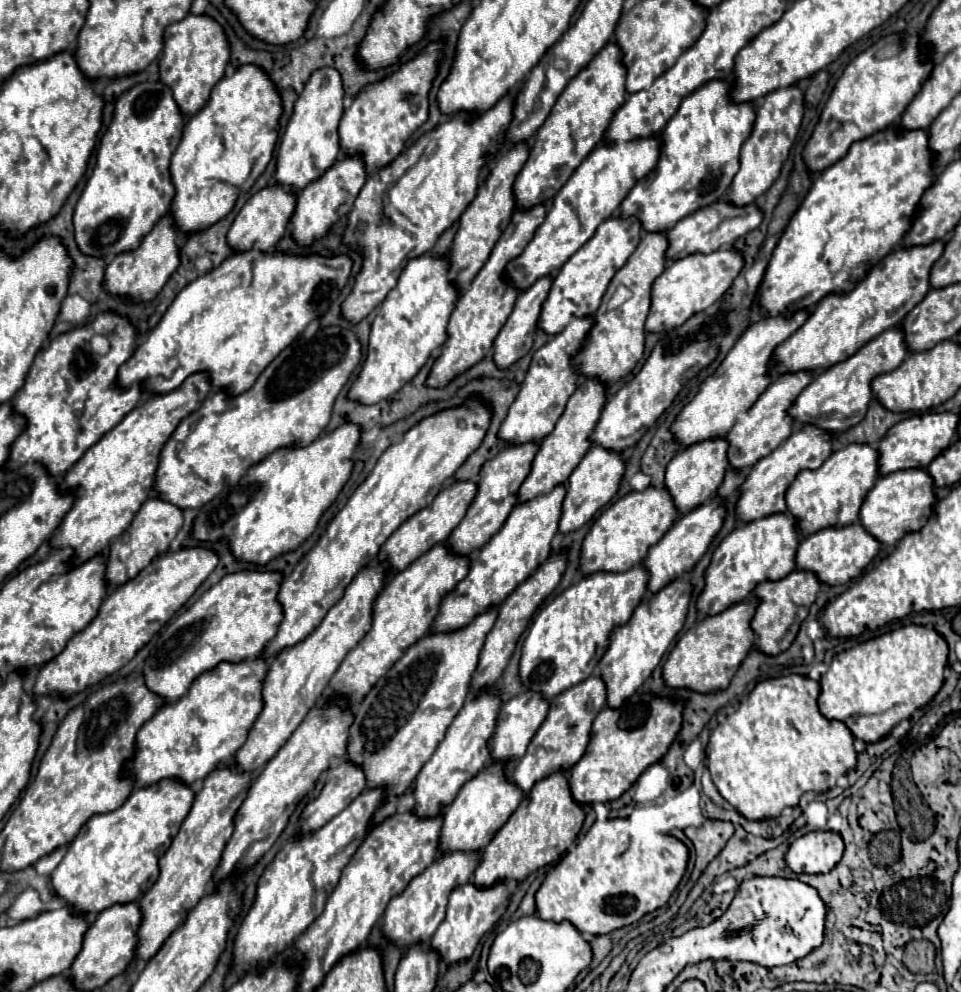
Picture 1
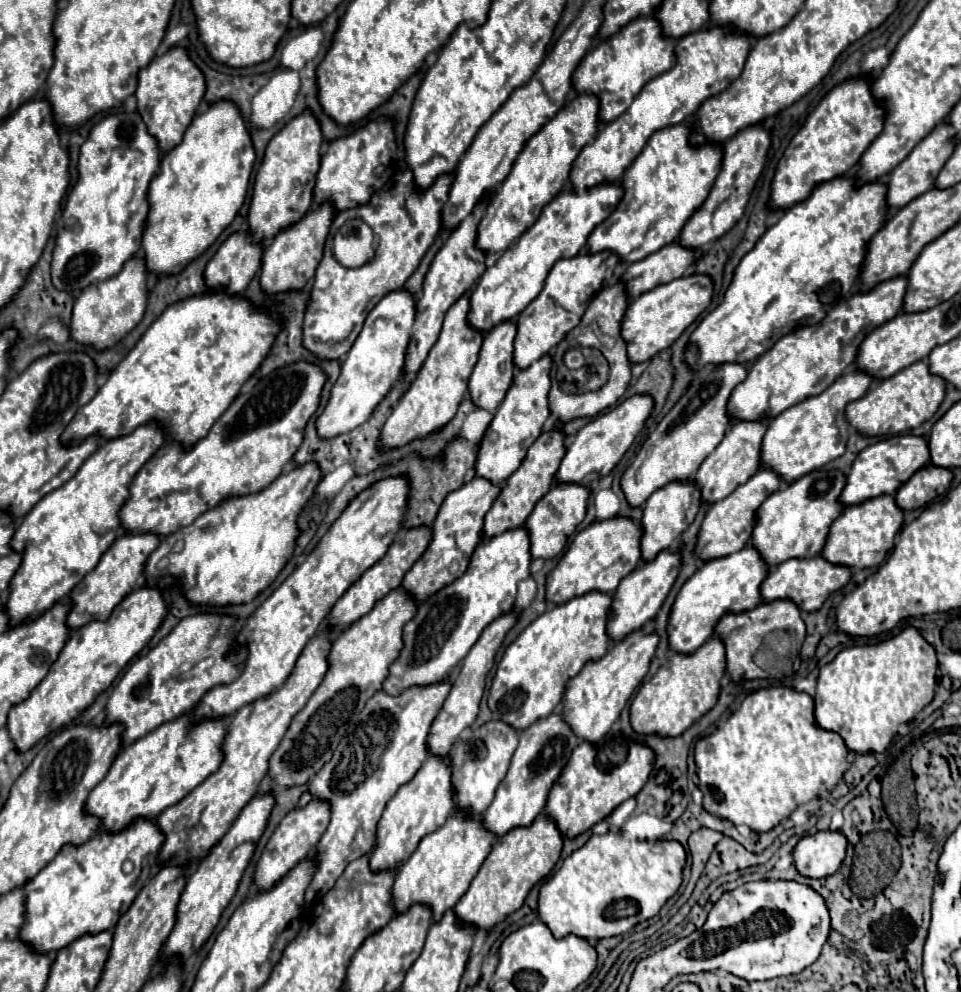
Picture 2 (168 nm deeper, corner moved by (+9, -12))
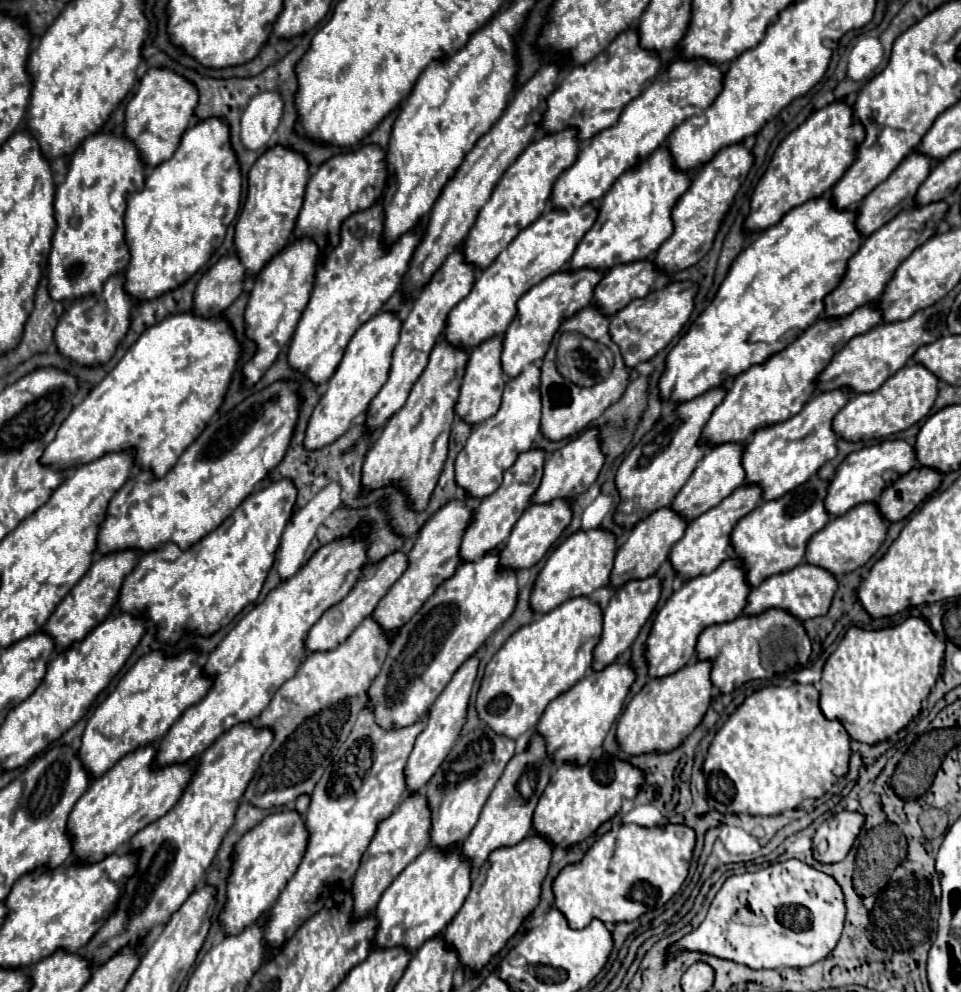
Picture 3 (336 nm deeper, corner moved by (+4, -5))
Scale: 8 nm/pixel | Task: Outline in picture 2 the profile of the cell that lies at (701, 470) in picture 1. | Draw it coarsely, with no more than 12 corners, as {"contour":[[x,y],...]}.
{"contour":[[671,482],[645,502],[641,560],[671,548],[695,520],[699,490]]}

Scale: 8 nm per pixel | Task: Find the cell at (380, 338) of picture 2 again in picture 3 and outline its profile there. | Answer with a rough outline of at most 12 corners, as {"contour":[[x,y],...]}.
{"contour":[[402,321],[354,333],[308,421],[306,449],[334,443],[388,381]]}

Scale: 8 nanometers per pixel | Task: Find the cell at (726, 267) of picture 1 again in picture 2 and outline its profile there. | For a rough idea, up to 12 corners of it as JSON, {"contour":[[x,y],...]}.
{"contour":[[689,274],[633,298],[621,320],[629,362],[669,348],[711,304]]}

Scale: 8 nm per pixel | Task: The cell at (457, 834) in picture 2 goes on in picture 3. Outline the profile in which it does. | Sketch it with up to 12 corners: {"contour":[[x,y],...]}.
{"contour":[[428,845],[376,905],[376,945],[416,951],[472,887],[462,847]]}

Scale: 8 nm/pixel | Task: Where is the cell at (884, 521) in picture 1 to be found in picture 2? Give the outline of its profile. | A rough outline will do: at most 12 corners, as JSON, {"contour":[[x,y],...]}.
{"contour":[[883,494],[833,522],[821,556],[877,566],[893,548],[903,512]]}

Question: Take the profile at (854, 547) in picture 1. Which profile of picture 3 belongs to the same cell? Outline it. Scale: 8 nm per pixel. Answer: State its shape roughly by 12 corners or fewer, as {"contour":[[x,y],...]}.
{"contour":[[818,565],[764,579],[746,613],[778,607],[802,621],[828,613],[838,581]]}

